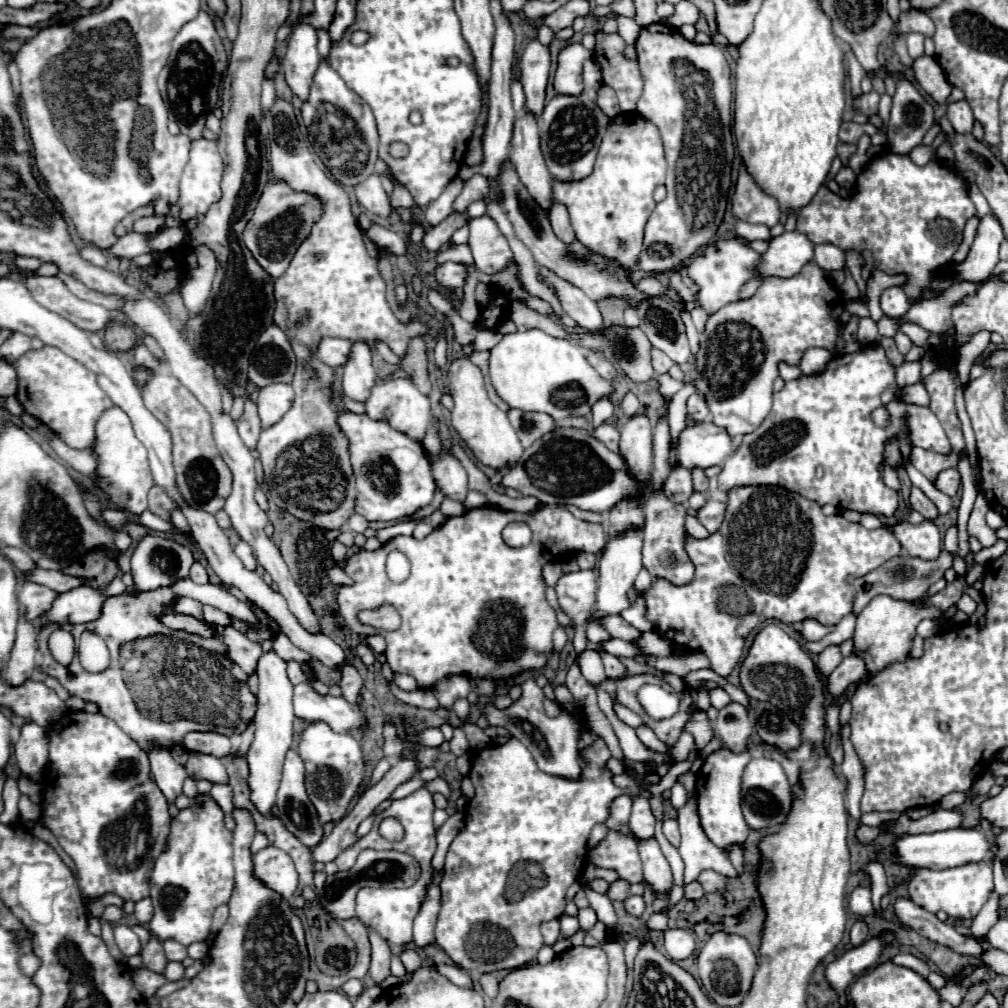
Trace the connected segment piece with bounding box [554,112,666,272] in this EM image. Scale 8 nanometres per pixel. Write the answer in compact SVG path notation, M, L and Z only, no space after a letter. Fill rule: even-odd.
M628 112L610 120L594 172L578 182L556 182L554 198L566 204L576 238L588 250L618 260L630 272L642 250L644 224L656 208L654 188L664 184L664 174L666 158L660 130L638 112Z

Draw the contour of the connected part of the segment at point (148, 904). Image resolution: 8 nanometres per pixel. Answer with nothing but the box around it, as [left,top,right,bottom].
[134,898,154,924]

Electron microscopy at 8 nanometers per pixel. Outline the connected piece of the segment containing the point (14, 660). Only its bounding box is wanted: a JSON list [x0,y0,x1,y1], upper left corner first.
[2,616,38,686]

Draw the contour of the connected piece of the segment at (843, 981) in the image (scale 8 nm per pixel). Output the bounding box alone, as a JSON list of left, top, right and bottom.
[826,934,892,1007]

